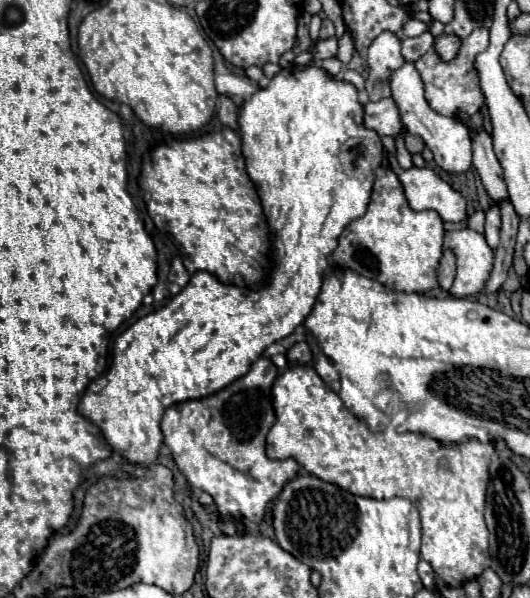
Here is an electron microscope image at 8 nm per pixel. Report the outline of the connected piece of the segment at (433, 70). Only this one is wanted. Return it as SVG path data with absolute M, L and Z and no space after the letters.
M480 28L480 30L474 30L468 38L464 38L456 60L446 64L430 50L414 64L424 82L424 96L434 112L454 118L454 120L466 120L466 118L474 116L478 110L482 110L484 96L480 92L478 74L474 70L474 58L476 58L476 54L484 52L486 48L488 48L488 30Z

